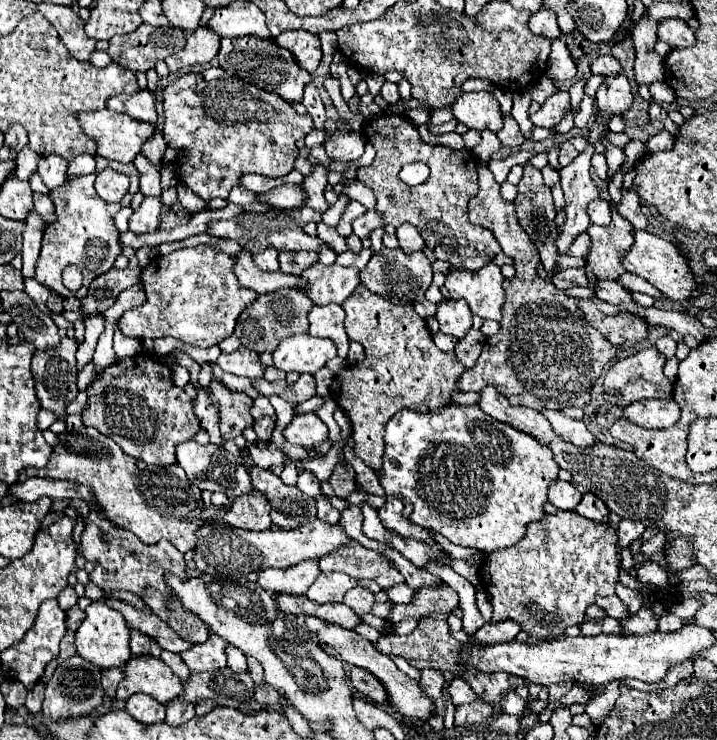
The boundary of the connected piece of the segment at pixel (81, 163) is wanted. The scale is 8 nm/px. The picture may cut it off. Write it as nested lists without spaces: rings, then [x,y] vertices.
[[[82,154],[82,156],[76,156],[74,160],[70,160],[70,162],[68,162],[66,180],[68,180],[68,178],[86,176],[86,174],[92,174],[92,172],[94,172],[94,156]]]

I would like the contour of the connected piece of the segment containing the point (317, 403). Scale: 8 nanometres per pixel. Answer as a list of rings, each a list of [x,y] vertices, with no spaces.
[[[315,395],[314,397],[302,402],[297,406],[297,415],[313,412],[320,408],[324,404],[324,402],[325,399],[323,397]]]

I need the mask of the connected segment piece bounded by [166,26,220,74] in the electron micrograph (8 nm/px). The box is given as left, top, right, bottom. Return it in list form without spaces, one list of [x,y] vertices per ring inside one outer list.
[[[200,26],[192,34],[188,34],[186,46],[180,52],[172,54],[166,60],[166,64],[170,72],[176,74],[180,68],[210,62],[218,54],[218,48],[220,48],[220,36],[214,30]]]

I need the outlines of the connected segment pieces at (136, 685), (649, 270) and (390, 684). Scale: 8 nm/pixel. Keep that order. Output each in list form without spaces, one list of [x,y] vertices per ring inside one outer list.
[[[132,658],[124,668],[124,680],[118,684],[116,698],[128,700],[136,692],[154,696],[160,704],[168,704],[180,698],[184,692],[184,682],[176,676],[160,658]]]
[[[634,232],[634,238],[636,238],[634,246],[624,258],[624,268],[628,272],[648,280],[670,300],[684,300],[684,298],[700,296],[700,286],[694,278],[694,272],[688,266],[688,260],[680,254],[680,250],[672,242],[668,242],[660,236],[654,236],[650,232]]]
[[[306,616],[306,618],[304,618],[304,624],[306,624],[306,628],[318,638],[318,642],[322,642],[322,644],[328,646],[328,648],[332,648],[346,664],[358,666],[358,668],[362,668],[362,670],[368,670],[372,676],[376,676],[376,678],[382,682],[382,686],[386,688],[386,692],[388,692],[388,704],[390,704],[398,714],[408,716],[408,718],[416,718],[416,720],[428,720],[428,718],[434,716],[436,704],[422,692],[420,684],[418,684],[416,680],[408,678],[406,674],[402,674],[402,672],[396,668],[396,664],[394,664],[388,656],[380,654],[380,652],[372,646],[370,640],[362,638],[360,634],[356,634],[356,632],[352,632],[352,630],[346,630],[346,628],[336,626],[336,624],[330,624],[330,622],[324,622],[324,620],[314,618],[314,616]]]

